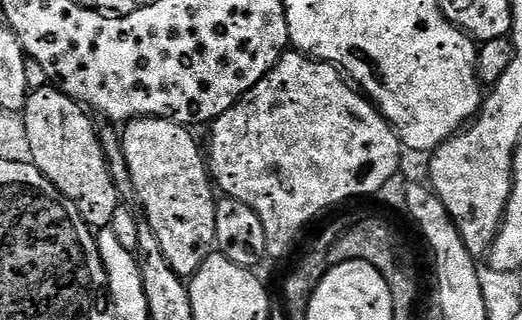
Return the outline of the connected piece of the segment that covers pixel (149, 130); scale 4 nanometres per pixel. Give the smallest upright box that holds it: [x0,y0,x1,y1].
[120,119,215,277]

